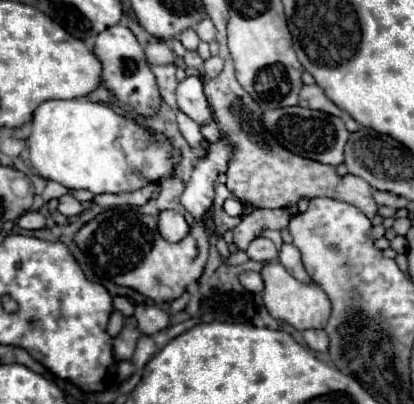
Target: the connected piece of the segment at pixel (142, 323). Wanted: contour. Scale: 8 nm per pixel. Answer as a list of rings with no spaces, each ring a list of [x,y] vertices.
[[[140,305],[140,307],[136,307],[134,317],[138,321],[138,329],[144,335],[154,335],[154,333],[168,327],[168,315],[156,305]]]

